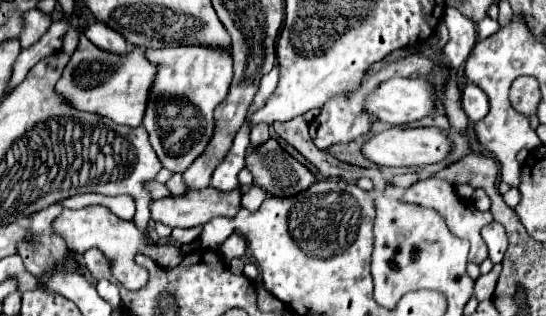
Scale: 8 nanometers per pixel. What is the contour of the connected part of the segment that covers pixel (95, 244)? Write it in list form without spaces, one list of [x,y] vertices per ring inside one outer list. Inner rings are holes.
[[[87,206],[87,208],[79,208],[79,210],[65,208],[57,216],[53,230],[57,230],[57,234],[61,234],[61,238],[65,238],[69,250],[73,250],[75,254],[83,254],[89,248],[99,248],[111,260],[113,276],[117,276],[119,282],[127,290],[137,290],[137,280],[133,280],[133,256],[137,252],[151,256],[161,268],[173,268],[177,264],[181,264],[181,260],[183,260],[183,254],[175,244],[155,244],[151,238],[147,238],[147,242],[145,242],[145,236],[135,228],[133,222],[117,218],[105,206]]]

